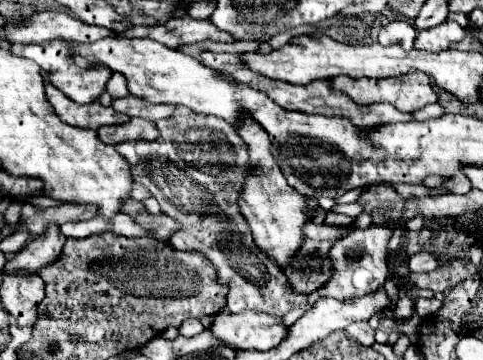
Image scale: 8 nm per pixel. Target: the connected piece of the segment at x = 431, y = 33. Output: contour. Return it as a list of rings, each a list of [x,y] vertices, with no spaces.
[[[443,21],[441,25],[435,25],[433,29],[425,29],[425,33],[419,33],[413,47],[419,51],[437,53],[449,49],[453,43],[461,41],[463,37],[465,37],[465,29],[459,23]]]

